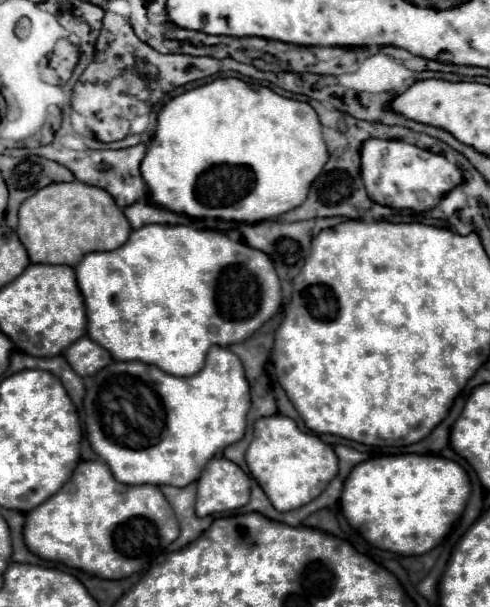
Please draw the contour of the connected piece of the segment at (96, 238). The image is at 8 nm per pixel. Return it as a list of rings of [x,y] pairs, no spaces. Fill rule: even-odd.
[[[71,181],[51,183],[39,189],[31,199],[25,199],[19,209],[17,235],[27,249],[31,263],[75,267],[87,253],[121,247],[131,235],[131,225],[107,191]]]

